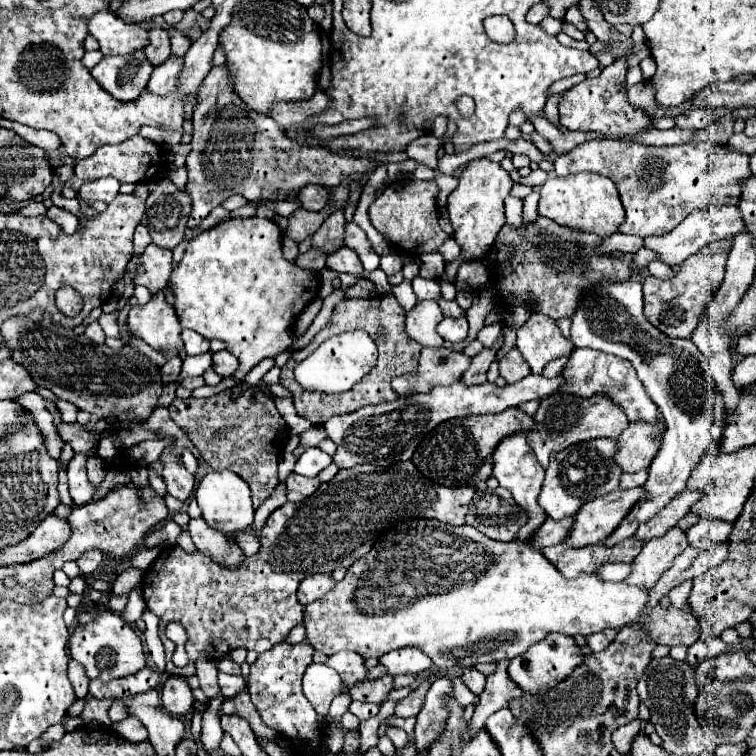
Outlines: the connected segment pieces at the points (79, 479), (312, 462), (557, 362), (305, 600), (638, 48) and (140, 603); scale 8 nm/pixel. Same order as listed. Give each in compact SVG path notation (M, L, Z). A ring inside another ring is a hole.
M75 454L67 468L69 492L71 492L71 498L75 504L87 504L91 500L91 496L95 494L95 488L87 480L85 462L87 462L87 454Z
M307 448L307 452L297 460L295 464L295 472L307 478L317 476L323 468L327 468L333 462L333 458L325 452L321 452L319 448Z
M563 356L563 358L555 359L549 362L543 369L542 374L547 378L553 378L561 373L563 370L563 366L565 366L565 362L567 362L567 356Z
M315 574L309 576L301 582L299 590L297 590L297 598L303 606L319 600L323 594L327 594L331 588L335 586L335 580L331 574Z
M633 44L631 46L631 56L627 58L627 62L629 62L629 66L637 66L647 56L649 56L649 46L647 44Z
M135 588L135 590L129 592L129 604L127 604L125 612L123 612L125 622L129 622L129 626L133 626L141 618L143 610L145 610L145 600L141 596L141 590Z

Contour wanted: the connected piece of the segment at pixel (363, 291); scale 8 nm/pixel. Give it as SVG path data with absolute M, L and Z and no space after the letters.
M357 280L353 286L345 290L345 298L369 298L375 292L375 284L371 280Z

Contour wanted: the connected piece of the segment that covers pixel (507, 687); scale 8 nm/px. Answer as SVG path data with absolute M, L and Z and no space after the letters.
M501 660L497 664L497 670L487 676L487 684L485 684L485 690L483 694L479 696L479 704L475 708L475 714L469 722L469 732L463 734L463 738L467 740L473 732L479 732L483 726L485 726L485 720L505 708L509 704L509 700L515 700L519 694L523 694L523 690L513 682L509 680L509 674L507 674L507 666L509 666L509 660Z

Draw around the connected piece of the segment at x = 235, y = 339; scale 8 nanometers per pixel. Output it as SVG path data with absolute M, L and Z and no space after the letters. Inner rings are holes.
M231 218L205 232L187 244L185 256L173 270L169 284L175 292L175 314L183 328L195 330L201 336L213 340L219 338L227 344L227 350L239 358L239 368L233 374L237 382L261 360L275 358L289 350L291 330L303 308L317 296L319 280L313 272L287 262L281 254L281 230L267 218Z

